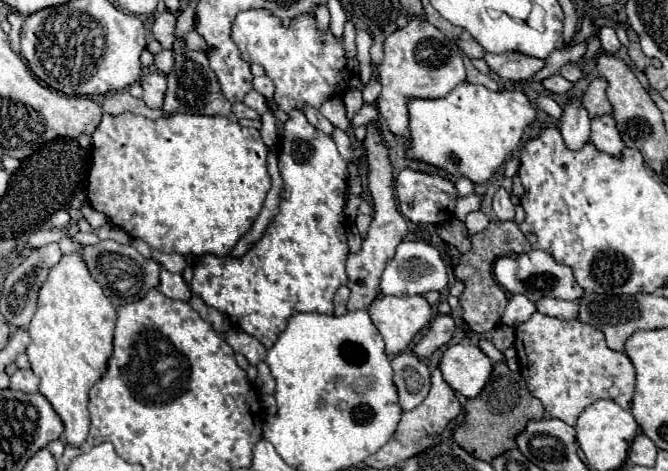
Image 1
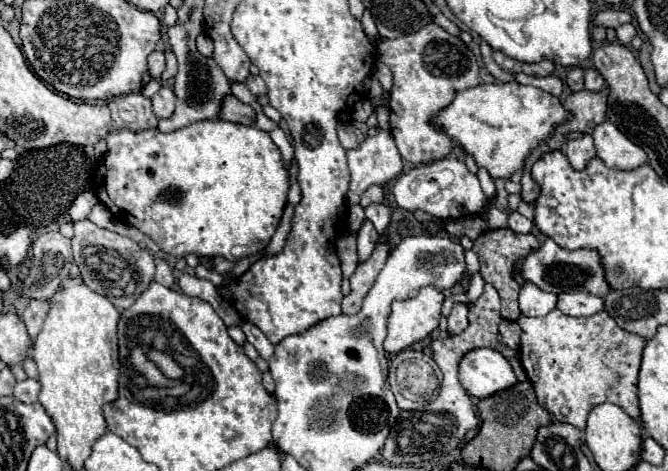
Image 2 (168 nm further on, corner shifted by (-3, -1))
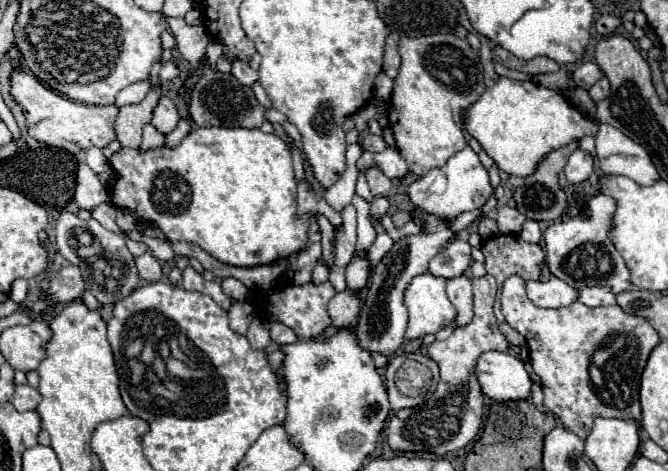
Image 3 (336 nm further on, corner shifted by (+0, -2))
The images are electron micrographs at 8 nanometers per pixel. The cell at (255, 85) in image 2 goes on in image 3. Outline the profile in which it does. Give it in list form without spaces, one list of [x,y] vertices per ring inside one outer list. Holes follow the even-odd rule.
[[[233,62],[233,70],[231,70],[231,74],[233,74],[243,86],[249,86],[249,88],[259,80],[257,72],[251,70],[247,62]]]

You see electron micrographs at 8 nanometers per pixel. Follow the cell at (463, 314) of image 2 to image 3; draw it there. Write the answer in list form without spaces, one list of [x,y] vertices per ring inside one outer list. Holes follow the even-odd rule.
[[[467,276],[453,278],[447,282],[447,298],[457,310],[455,326],[463,328],[473,318],[473,292],[471,292],[471,280]]]

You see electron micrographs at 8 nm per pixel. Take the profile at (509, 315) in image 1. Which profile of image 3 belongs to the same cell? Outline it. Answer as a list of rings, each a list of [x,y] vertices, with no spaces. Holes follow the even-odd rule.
[[[551,276],[547,282],[527,282],[527,298],[539,308],[563,308],[575,302],[577,290]]]

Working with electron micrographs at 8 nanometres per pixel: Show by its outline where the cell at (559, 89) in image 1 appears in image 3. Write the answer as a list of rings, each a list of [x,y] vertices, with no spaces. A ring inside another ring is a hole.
[[[583,62],[583,64],[577,66],[575,72],[573,72],[573,82],[575,82],[575,86],[585,88],[585,90],[587,90],[589,86],[593,86],[593,82],[597,82],[599,78],[603,78],[603,72],[601,72],[599,66],[593,64],[593,62]]]

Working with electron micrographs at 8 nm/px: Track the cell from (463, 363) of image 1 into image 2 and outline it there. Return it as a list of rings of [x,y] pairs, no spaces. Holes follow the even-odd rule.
[[[474,349],[460,361],[460,381],[474,397],[490,397],[518,383],[508,359],[496,349]]]

